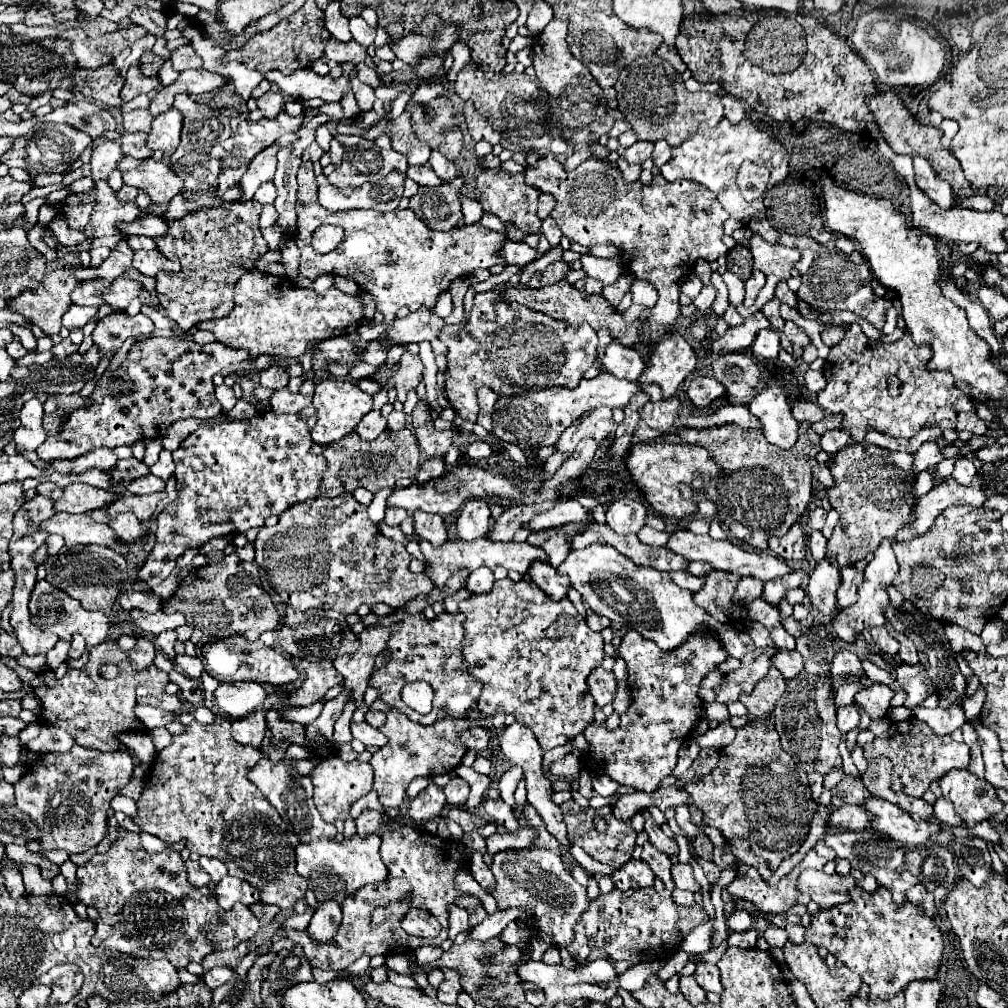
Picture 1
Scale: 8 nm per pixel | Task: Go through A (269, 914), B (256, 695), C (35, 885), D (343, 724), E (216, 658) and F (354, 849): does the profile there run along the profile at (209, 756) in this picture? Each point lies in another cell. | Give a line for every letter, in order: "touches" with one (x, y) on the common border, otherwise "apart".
A: touches (271, 904)
B: touches (225, 713)
C: apart
D: apart
E: apart
F: touches (295, 866)

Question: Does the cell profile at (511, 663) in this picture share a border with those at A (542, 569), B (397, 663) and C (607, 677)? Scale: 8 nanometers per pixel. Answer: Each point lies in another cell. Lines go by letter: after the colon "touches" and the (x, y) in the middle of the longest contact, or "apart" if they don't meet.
A: touches (547, 594)
B: touches (465, 661)
C: touches (587, 686)

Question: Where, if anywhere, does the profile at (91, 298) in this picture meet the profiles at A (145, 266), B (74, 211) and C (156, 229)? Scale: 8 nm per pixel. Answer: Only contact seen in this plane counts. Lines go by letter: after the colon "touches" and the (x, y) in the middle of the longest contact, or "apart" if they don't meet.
A: apart
B: apart
C: apart

